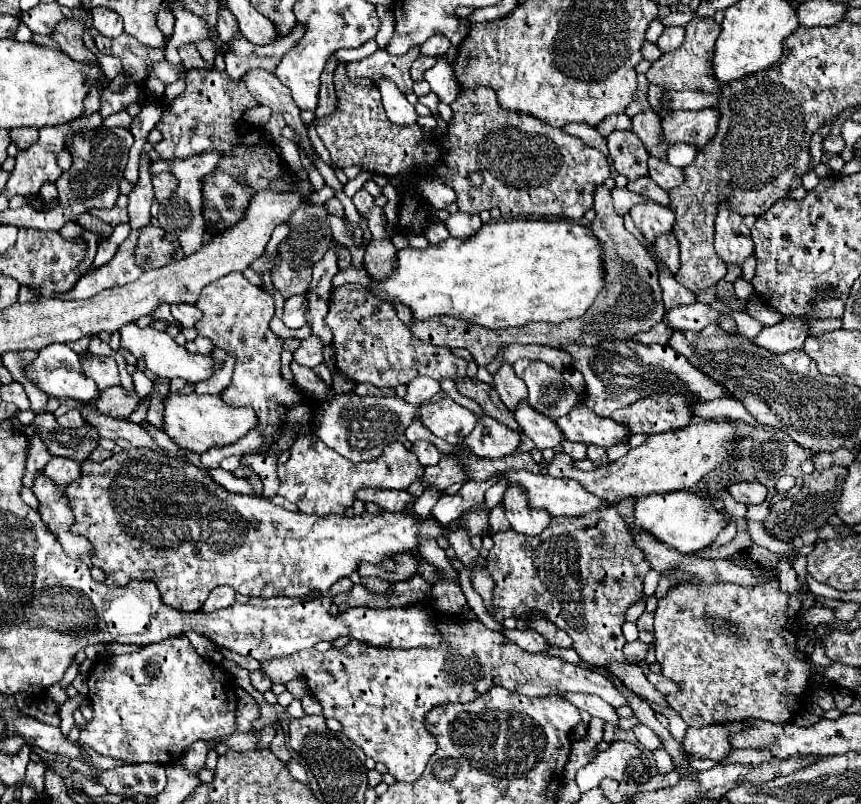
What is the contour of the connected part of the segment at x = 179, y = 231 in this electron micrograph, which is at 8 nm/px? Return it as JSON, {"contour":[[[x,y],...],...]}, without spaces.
{"contour":[[[211,151],[207,155],[195,155],[191,159],[177,159],[175,163],[167,163],[165,159],[159,159],[149,167],[151,173],[173,171],[179,179],[179,187],[177,187],[175,195],[171,195],[171,199],[167,199],[167,203],[161,203],[157,219],[159,219],[159,225],[167,233],[177,235],[185,255],[195,253],[205,237],[207,227],[205,227],[205,219],[203,219],[203,191],[201,189],[203,189],[203,175],[211,175],[211,171],[215,171],[215,163],[219,163],[219,151]]]}

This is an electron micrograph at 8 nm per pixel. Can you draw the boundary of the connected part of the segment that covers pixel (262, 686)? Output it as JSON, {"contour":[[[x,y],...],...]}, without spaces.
{"contour":[[[253,671],[251,673],[251,685],[259,691],[259,693],[265,693],[265,691],[269,691],[271,689],[271,679],[265,675],[265,673],[261,673],[261,671]]]}

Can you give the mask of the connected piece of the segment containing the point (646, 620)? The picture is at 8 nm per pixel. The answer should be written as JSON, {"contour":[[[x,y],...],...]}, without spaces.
{"contour":[[[643,611],[643,615],[637,619],[637,629],[639,629],[639,639],[655,639],[653,635],[653,613]]]}

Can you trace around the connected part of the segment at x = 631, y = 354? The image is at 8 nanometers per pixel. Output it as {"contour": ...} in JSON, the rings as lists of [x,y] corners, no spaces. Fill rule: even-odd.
{"contour":[[[615,339],[615,341],[597,343],[595,347],[569,343],[567,347],[563,347],[563,351],[573,357],[573,369],[583,373],[585,377],[587,389],[585,389],[583,405],[601,417],[611,417],[615,409],[627,407],[637,399],[643,399],[645,395],[655,395],[655,393],[697,391],[697,395],[703,401],[711,401],[727,393],[717,381],[701,373],[683,355],[679,355],[675,349],[667,345],[643,345],[633,339],[629,341]]]}

